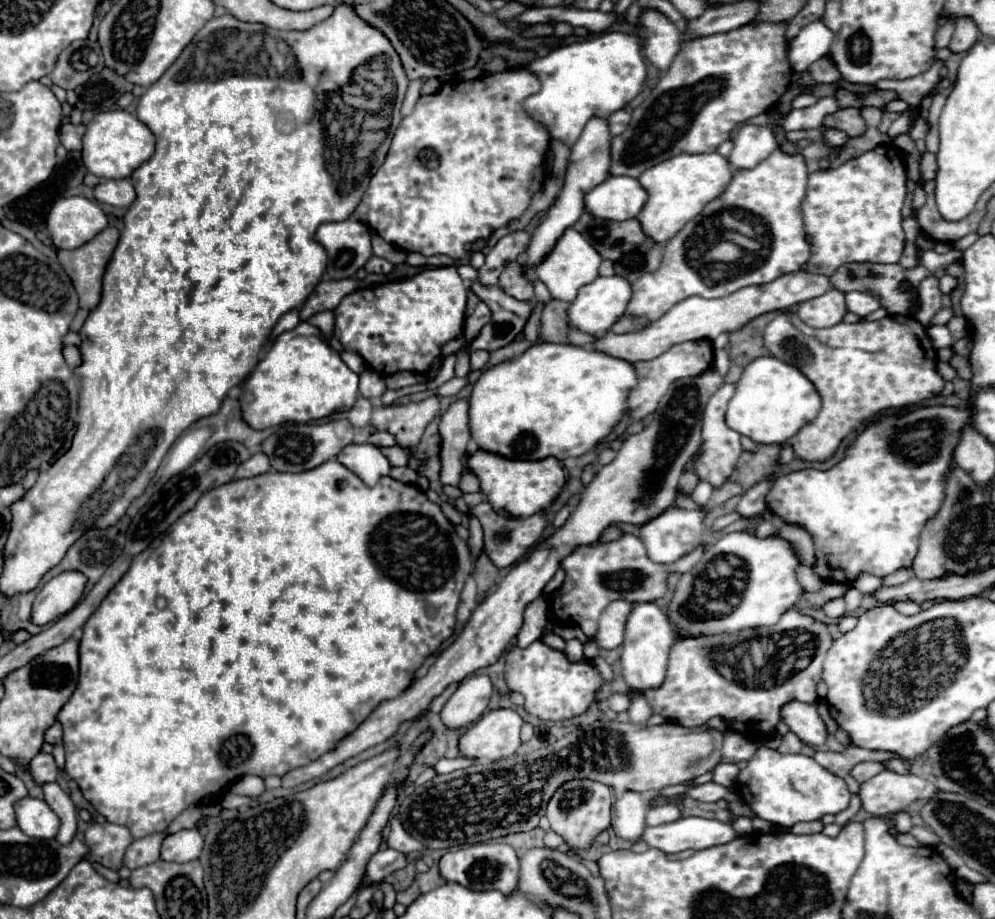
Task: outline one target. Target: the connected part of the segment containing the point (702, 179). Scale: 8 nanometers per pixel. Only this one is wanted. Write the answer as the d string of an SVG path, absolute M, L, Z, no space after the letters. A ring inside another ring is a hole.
M717 152L711 154L679 154L661 164L645 170L637 180L647 190L647 202L637 214L643 232L653 238L653 242L667 242L673 238L691 218L695 218L703 206L715 200L731 182L733 172L729 162Z

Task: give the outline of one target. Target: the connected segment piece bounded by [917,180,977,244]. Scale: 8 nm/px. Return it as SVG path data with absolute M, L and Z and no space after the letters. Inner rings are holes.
M929 180L925 182L925 192L927 192L927 202L925 206L917 212L917 220L921 224L923 234L927 234L929 238L937 240L937 242L945 242L945 244L953 244L955 240L977 232L977 226L969 226L969 216L959 220L959 222L947 222L941 218L941 214L937 212L935 206L935 196L933 196L933 186L935 182ZM951 240L951 242L949 242Z

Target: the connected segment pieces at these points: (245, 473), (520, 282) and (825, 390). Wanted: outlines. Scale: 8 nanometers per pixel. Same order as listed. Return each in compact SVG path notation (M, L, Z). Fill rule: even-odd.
M257 452L239 466L239 470L235 472L235 478L253 478L253 476L265 474L269 470L271 470L271 464L267 462L267 454Z
M509 262L499 276L499 286L505 294L515 300L529 302L535 298L535 282L531 274L523 274L523 266L519 262Z
M781 312L775 320L771 320L769 326L765 328L767 350L775 358L799 368L813 382L813 386L817 388L817 392L823 400L819 416L813 422L809 422L807 426L803 426L783 446L791 446L795 458L799 458L803 462L825 462L825 460L833 458L833 454L837 452L843 438L847 438L851 432L863 428L879 412L883 412L887 408L917 406L923 400L939 394L941 388L945 386L945 382L941 380L941 376L935 370L937 352L933 350L927 334L925 334L925 352L923 352L923 344L917 338L917 334L925 334L925 330L913 316L885 316L879 322L865 322L865 324L841 322L831 328L823 328L823 330L815 330L815 328L807 326L793 312Z

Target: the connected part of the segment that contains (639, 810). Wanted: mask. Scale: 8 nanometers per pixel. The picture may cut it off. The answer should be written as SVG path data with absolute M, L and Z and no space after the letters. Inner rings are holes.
M627 790L627 794L619 794L611 808L611 824L615 828L615 834L631 842L639 840L645 830L645 814L647 804L643 794L635 794L633 790Z

